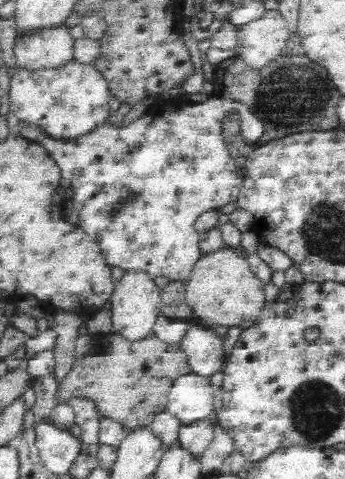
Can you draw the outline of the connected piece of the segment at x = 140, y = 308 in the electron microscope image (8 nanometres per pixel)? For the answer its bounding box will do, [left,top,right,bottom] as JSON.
[110,271,161,341]

